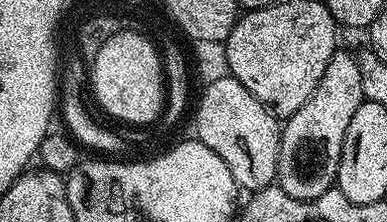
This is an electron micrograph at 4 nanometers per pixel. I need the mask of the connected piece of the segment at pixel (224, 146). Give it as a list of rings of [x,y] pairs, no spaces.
[[[226,76],[203,86],[204,94],[196,105],[195,136],[226,167],[241,190],[259,191],[269,188],[276,181],[278,151],[280,150],[281,122],[271,109],[266,108],[242,83]]]

